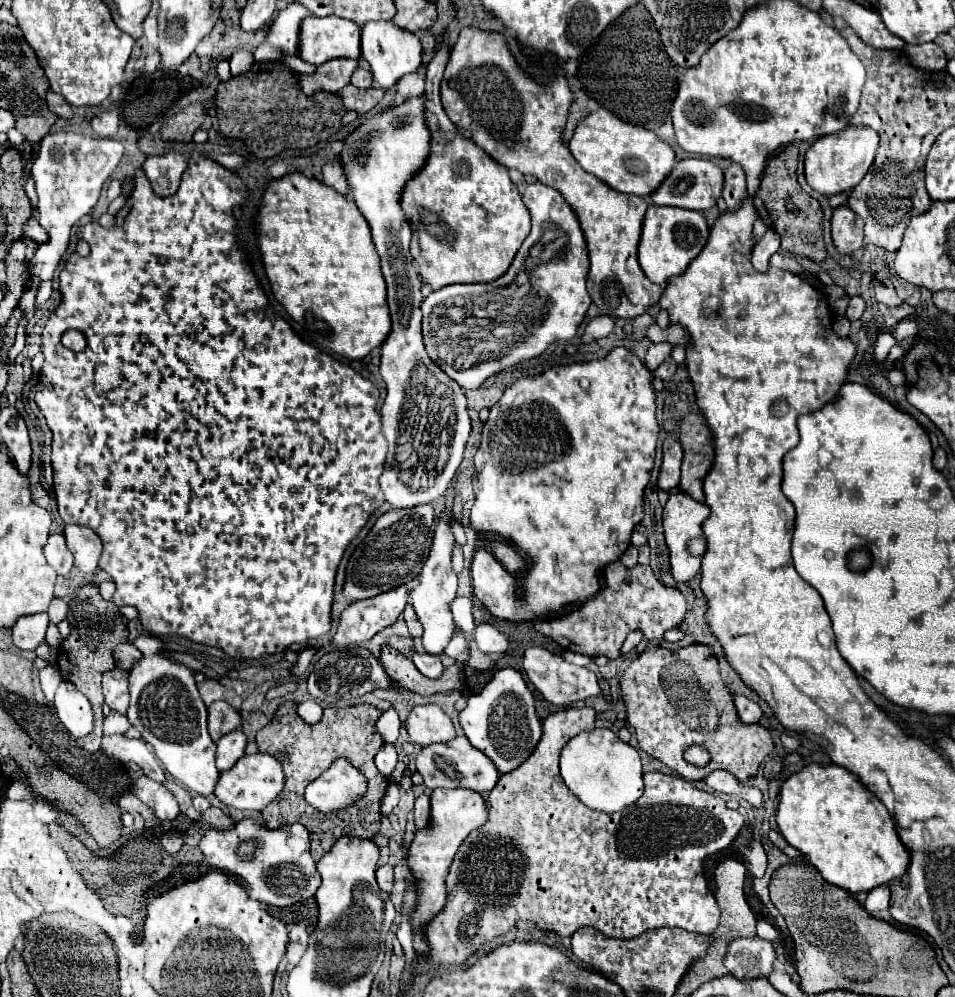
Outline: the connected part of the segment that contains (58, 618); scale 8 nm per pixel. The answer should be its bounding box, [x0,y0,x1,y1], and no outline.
[47,599,69,624]

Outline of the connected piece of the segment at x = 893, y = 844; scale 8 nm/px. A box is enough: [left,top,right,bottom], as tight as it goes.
[775,764,909,894]

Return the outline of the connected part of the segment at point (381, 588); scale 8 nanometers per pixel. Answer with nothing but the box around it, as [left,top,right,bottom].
[343,504,433,600]

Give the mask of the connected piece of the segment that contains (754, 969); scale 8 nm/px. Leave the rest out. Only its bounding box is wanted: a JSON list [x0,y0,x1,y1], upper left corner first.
[725,936,775,980]

